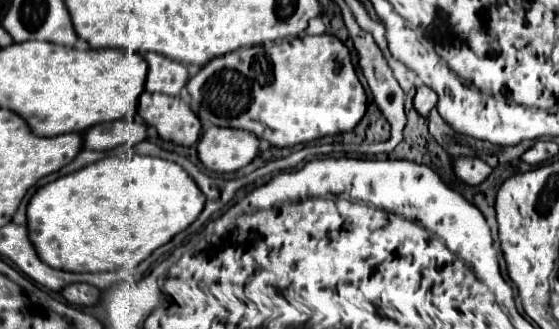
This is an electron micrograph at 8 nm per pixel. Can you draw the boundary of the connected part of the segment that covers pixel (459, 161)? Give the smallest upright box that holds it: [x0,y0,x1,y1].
[453,157,491,185]

